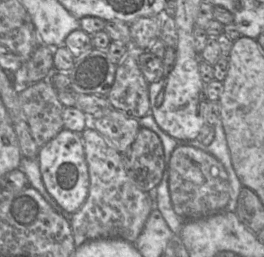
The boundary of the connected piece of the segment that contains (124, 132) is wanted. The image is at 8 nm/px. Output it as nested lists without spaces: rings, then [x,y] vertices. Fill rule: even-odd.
[[[118,109],[94,115],[93,121],[94,129],[121,154],[134,142],[141,128],[138,119]]]

